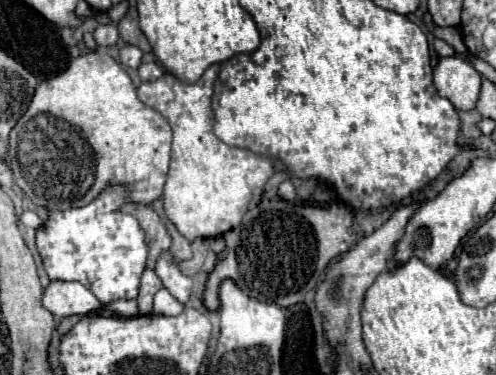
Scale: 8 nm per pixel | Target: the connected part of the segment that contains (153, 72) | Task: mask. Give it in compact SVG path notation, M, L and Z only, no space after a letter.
M150 62L150 64L142 64L142 66L138 68L138 74L140 74L140 78L142 78L144 82L148 82L148 80L156 80L156 78L160 78L160 76L164 74L164 70L162 70L160 64Z

